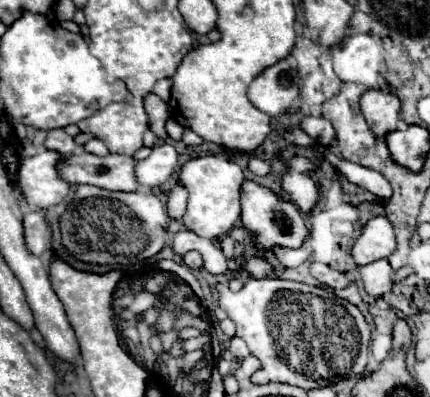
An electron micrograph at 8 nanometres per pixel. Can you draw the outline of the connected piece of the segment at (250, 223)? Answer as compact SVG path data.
M246 181L242 185L242 225L252 237L252 245L258 249L260 255L266 255L274 247L288 247L296 249L302 247L302 243L308 239L310 231L306 227L306 221L302 213L298 211L296 203L286 199L284 195L272 191L270 187L264 187L256 181Z

